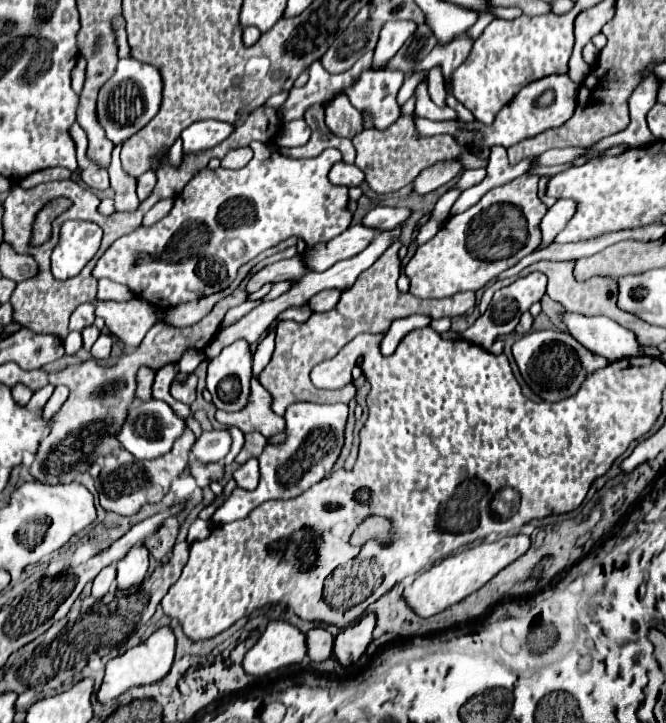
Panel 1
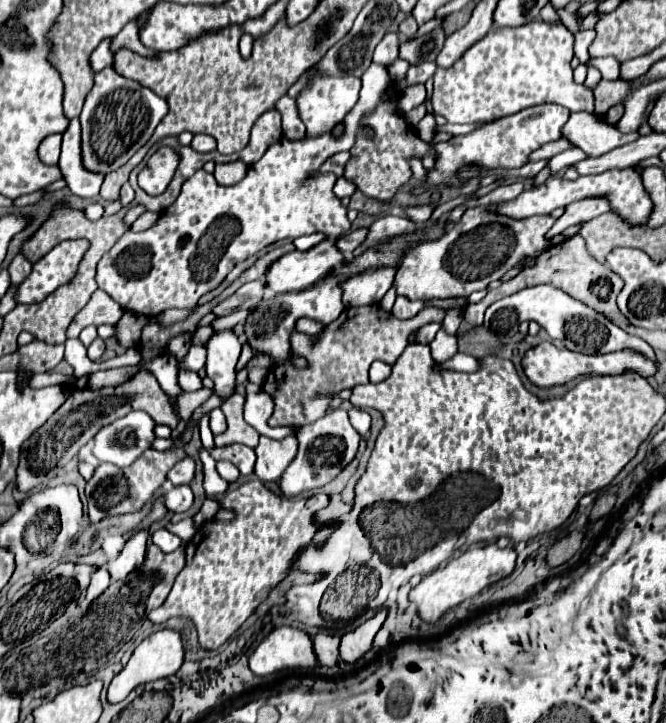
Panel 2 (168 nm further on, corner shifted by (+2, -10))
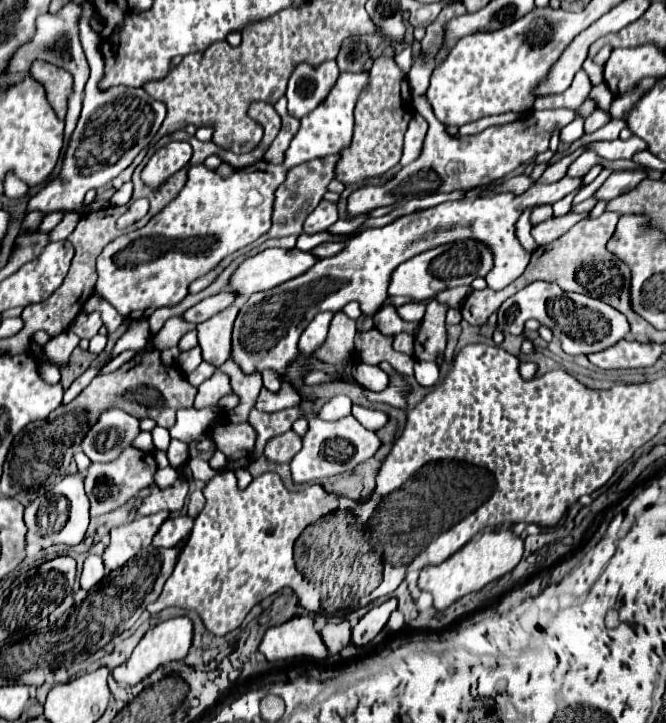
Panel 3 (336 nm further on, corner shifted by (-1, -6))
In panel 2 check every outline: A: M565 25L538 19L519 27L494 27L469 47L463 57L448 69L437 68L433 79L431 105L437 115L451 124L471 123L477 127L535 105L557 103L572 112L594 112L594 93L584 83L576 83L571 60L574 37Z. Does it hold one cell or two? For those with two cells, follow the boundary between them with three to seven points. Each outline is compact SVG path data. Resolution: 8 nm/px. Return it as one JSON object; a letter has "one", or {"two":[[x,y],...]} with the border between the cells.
{"A":"one"}

